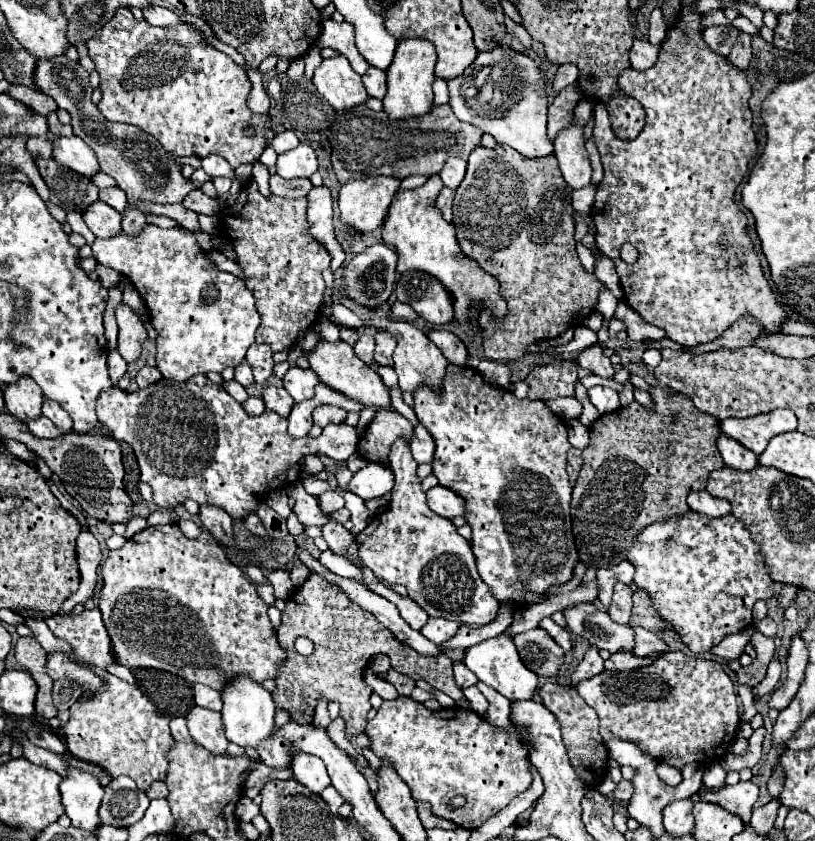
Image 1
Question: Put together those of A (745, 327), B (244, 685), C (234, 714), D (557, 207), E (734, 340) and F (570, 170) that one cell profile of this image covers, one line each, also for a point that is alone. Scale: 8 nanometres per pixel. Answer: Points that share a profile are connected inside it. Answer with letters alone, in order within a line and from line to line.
A E
B C
D
F

